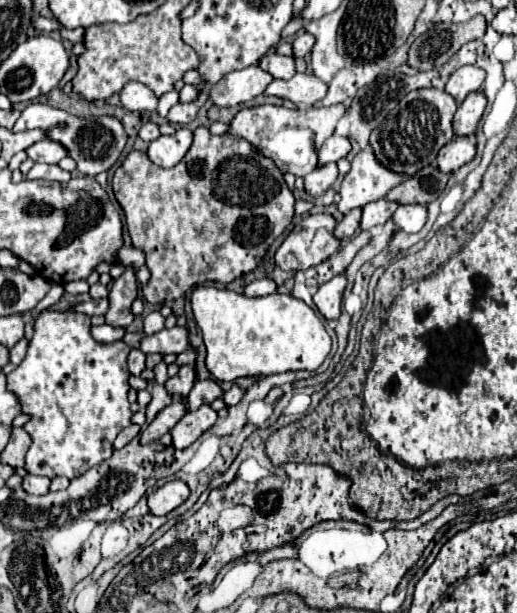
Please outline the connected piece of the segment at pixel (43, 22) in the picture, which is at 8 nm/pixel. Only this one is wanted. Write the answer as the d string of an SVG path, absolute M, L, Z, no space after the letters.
M37 16L33 18L33 28L39 30L39 32L51 32L51 30L61 30L59 22L55 22L53 18L43 18L43 16Z

